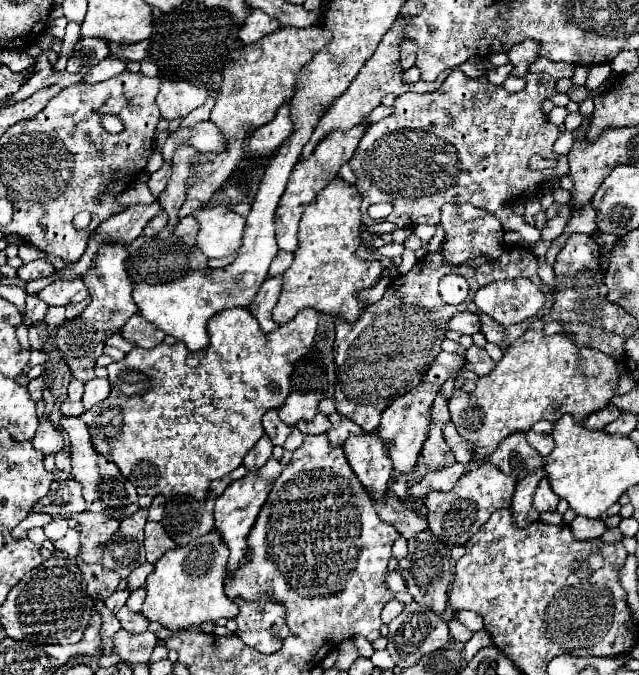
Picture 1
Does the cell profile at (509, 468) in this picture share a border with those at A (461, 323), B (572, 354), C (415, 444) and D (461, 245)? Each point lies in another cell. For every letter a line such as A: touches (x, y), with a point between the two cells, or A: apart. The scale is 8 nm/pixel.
A: apart
B: touches (504, 439)
C: apart
D: apart

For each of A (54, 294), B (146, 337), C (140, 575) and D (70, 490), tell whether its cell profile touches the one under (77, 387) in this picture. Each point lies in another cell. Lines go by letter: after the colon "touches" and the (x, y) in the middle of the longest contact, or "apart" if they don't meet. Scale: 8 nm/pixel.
A: apart
B: apart
C: apart
D: apart

